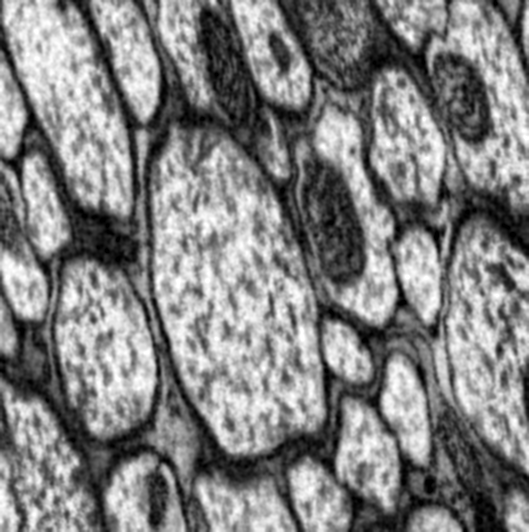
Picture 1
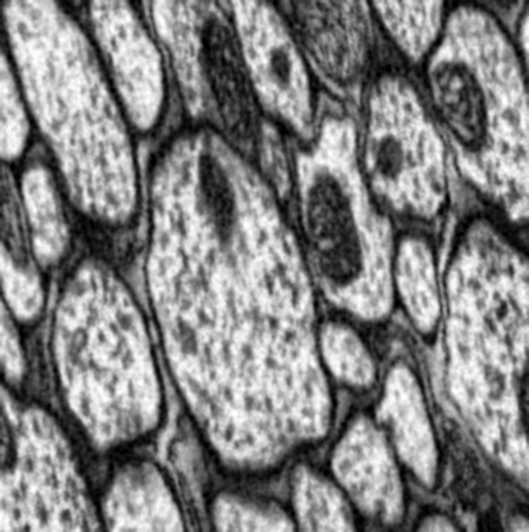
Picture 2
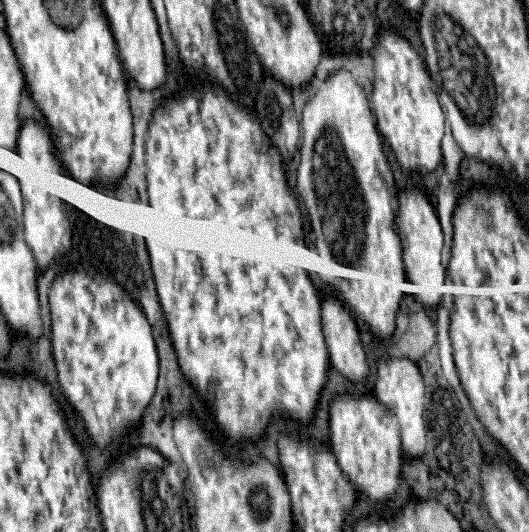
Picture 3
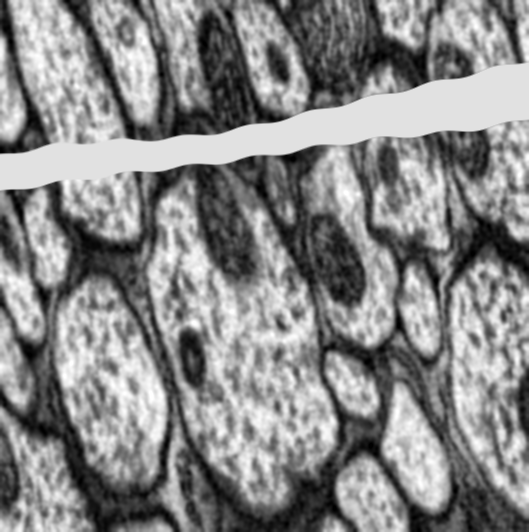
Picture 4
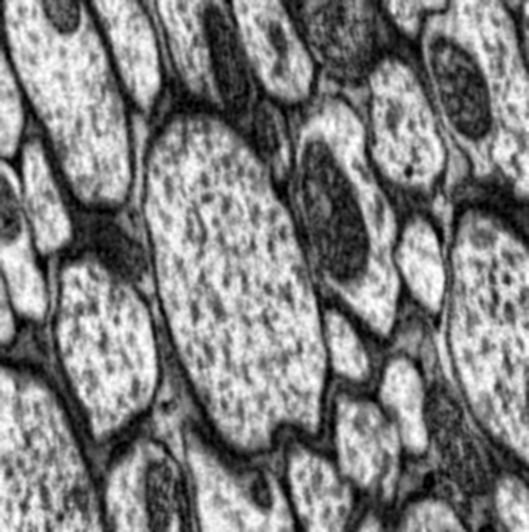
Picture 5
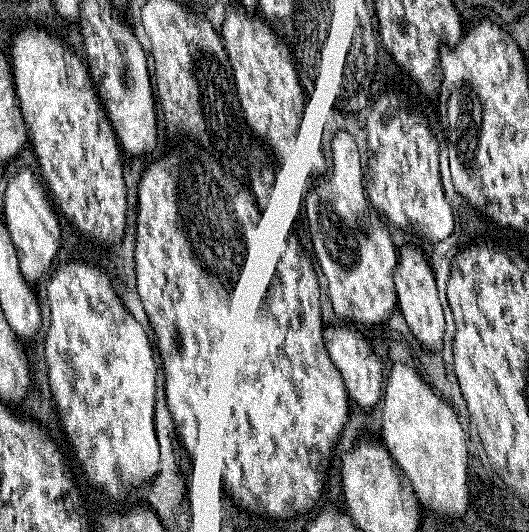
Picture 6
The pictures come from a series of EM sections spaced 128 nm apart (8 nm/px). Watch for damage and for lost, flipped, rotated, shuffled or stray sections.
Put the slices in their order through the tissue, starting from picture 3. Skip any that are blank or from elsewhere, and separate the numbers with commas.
3, 5, 1, 2, 4, 6

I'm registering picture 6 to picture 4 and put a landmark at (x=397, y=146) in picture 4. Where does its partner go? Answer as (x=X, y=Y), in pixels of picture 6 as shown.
(x=399, y=125)

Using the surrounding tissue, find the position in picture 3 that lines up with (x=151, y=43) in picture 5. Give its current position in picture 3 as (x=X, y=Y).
(x=153, y=35)

